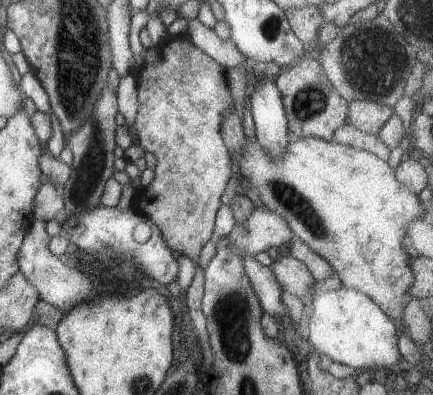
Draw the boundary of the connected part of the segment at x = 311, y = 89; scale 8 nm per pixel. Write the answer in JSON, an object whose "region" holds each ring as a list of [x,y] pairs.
{"region":[[[314,56],[300,58],[296,65],[273,78],[280,93],[287,131],[295,137],[316,137],[332,142],[334,131],[344,124],[347,102],[336,93]]]}

